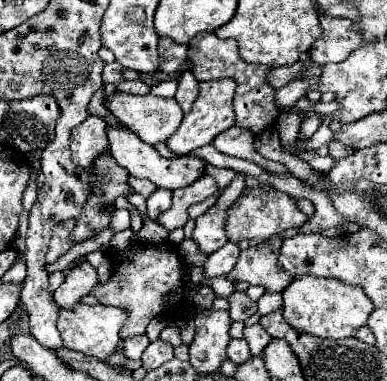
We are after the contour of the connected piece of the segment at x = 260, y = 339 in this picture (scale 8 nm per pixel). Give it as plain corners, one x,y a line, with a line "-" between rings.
261,325
245,327
243,335
245,335
245,341
249,343
251,355
257,355
257,357
261,357
261,355
263,355
263,349
265,349
265,347
267,347
267,343
273,339
271,335
267,335
267,331
265,331

